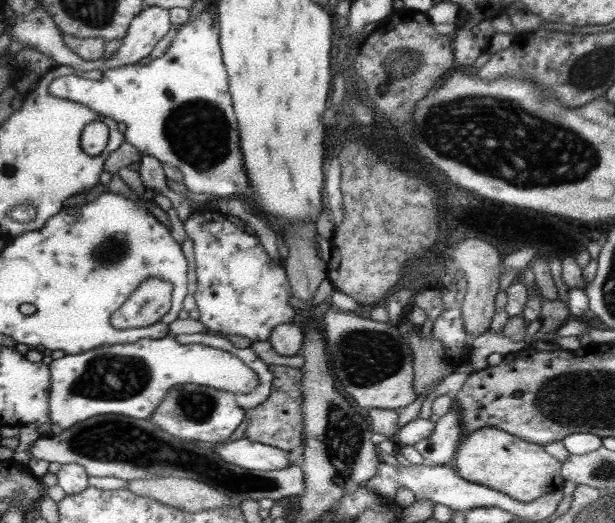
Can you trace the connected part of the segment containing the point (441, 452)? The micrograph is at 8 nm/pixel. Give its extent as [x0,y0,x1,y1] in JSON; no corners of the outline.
[414,406,466,465]

